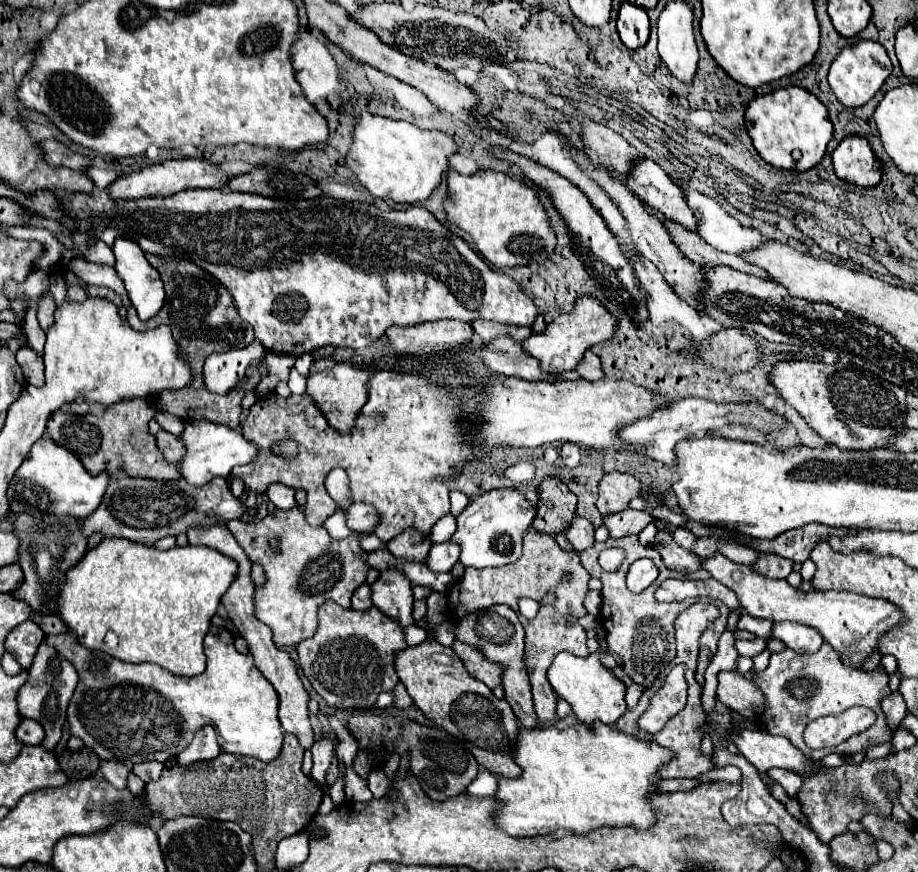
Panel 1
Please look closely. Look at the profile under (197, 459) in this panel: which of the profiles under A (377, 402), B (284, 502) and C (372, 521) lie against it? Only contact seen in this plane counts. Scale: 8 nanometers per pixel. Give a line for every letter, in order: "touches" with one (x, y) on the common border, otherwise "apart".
A: touches (253, 459)
B: apart
C: apart

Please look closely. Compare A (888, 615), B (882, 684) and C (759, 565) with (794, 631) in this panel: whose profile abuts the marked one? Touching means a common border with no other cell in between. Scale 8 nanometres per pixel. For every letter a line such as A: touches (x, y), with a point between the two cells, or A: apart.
A: touches (804, 625)
B: touches (813, 653)
C: apart

